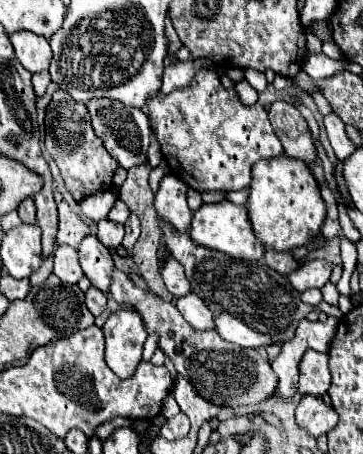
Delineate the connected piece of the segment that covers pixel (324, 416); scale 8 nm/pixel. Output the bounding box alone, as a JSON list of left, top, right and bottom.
[295,395,339,437]

